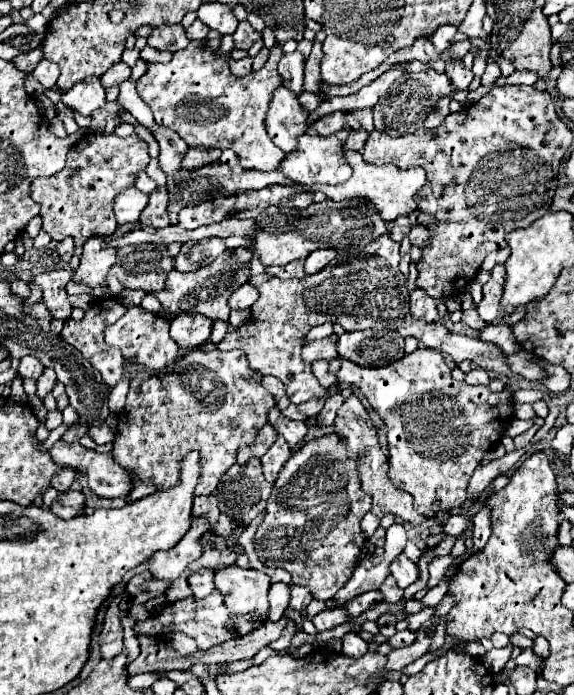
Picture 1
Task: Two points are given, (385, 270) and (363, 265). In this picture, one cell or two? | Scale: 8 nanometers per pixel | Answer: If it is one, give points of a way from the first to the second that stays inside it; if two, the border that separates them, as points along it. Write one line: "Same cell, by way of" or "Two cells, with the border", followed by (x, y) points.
Same cell, by way of (383, 275)

